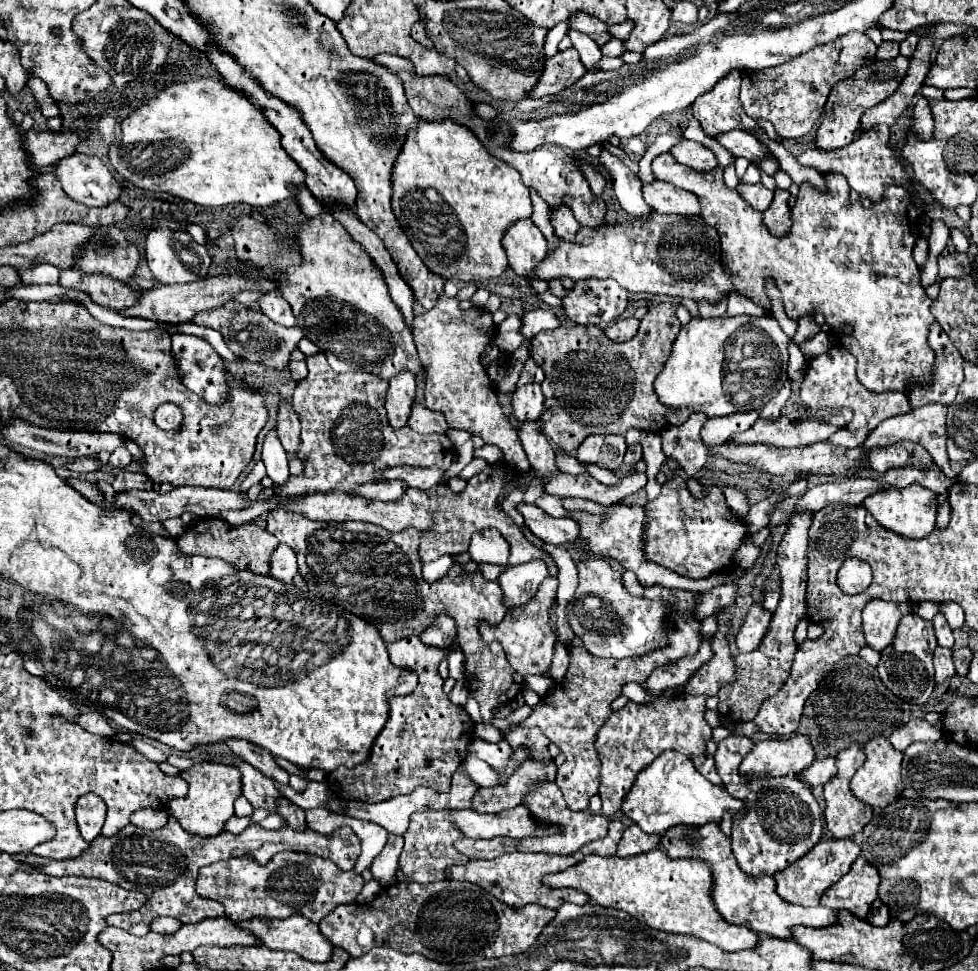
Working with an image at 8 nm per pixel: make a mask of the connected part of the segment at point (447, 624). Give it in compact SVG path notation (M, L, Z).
M436 617L434 623L420 635L420 641L428 647L440 647L444 651L450 651L458 641L456 623L450 617Z

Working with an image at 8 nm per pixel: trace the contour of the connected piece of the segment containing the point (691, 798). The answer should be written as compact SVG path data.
M664 751L652 765L638 773L632 793L622 803L624 815L628 815L646 833L662 835L666 829L676 825L700 827L706 823L720 823L724 813L744 815L744 801L730 797L718 785L706 781L692 765L692 761L676 751Z

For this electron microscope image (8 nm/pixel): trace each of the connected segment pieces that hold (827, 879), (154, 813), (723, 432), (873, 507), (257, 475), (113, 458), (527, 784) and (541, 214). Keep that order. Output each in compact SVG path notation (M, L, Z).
M852 839L822 841L814 849L810 849L810 853L806 857L798 859L794 865L790 865L790 869L784 869L782 873L774 875L774 879L778 883L778 895L790 903L814 907L820 903L822 893L850 871L850 865L856 861L858 855L860 855L860 847Z
M138 809L130 815L130 823L138 825L140 829L160 829L162 825L166 825L168 821L168 813L166 809Z
M748 411L748 413L732 413L720 419L708 419L702 425L702 441L704 445L718 445L718 443L726 443L730 439L730 435L740 433L750 429L750 425L754 425L754 421L758 419L758 411Z
M912 485L910 489L890 489L886 493L876 493L876 497L868 497L864 501L866 509L874 515L874 519L888 531L904 539L922 539L932 533L938 513L938 499L936 495L920 485Z
M256 463L256 465L254 465L254 469L250 471L250 475L248 475L248 477L242 481L240 491L242 491L242 493L246 493L246 491L248 491L248 489L250 489L254 483L258 483L258 481L260 481L264 475L266 475L264 465L262 465L262 463Z
M126 447L116 449L116 451L110 455L110 461L108 461L110 469L126 469L130 463L132 463L132 455L130 455L130 451L128 451Z
M525 761L510 775L505 785L478 789L472 799L472 809L480 813L500 813L502 809L518 807L524 803L524 796L534 788L531 781L553 782L556 765L539 761Z
M530 189L530 197L532 197L532 205L534 205L534 213L532 213L532 221L534 225L544 233L546 241L548 241L548 253L552 253L558 247L558 237L554 235L554 227L550 223L550 207L544 203L544 199Z

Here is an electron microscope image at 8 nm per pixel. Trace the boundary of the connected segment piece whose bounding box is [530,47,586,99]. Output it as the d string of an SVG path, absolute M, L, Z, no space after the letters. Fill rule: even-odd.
M574 47L560 51L556 55L552 55L550 59L546 59L546 69L544 69L534 93L530 93L530 99L560 93L562 89L566 89L574 81L578 81L578 77L582 77L584 73L586 73L586 67L582 65Z

